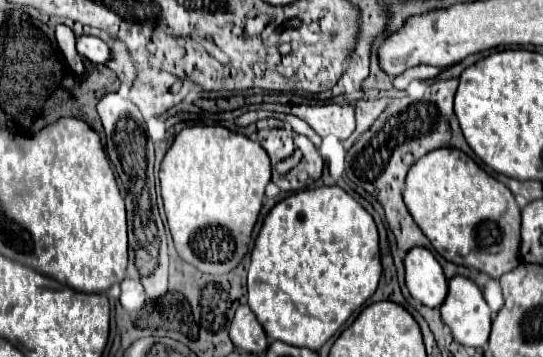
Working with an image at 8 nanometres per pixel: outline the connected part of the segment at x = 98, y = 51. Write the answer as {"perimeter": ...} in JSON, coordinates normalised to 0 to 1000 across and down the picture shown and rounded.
{"perimeter":[[[155,98],[144,109],[140,120],[144,132],[144,148],[162,160],[169,176],[182,179],[199,176],[206,165],[206,137],[199,132],[199,120],[192,120],[188,109],[180,104],[166,104],[166,98]]]}

